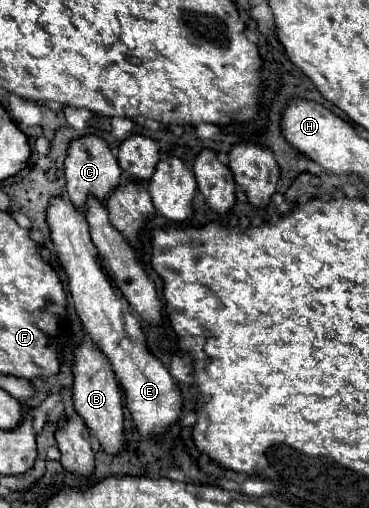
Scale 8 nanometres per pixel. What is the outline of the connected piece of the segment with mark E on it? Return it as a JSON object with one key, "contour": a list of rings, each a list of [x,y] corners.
{"contour":[[[56,195],[48,203],[46,221],[50,227],[50,239],[54,243],[58,261],[68,277],[68,289],[74,299],[74,309],[82,319],[84,331],[96,345],[100,345],[100,351],[108,357],[118,381],[122,383],[128,397],[126,405],[132,413],[138,431],[142,435],[166,431],[180,417],[180,389],[168,369],[148,351],[138,317],[132,313],[128,301],[124,301],[120,289],[116,289],[116,283],[104,271],[98,257],[98,249],[90,239],[84,211],[72,205],[66,195]]]}

